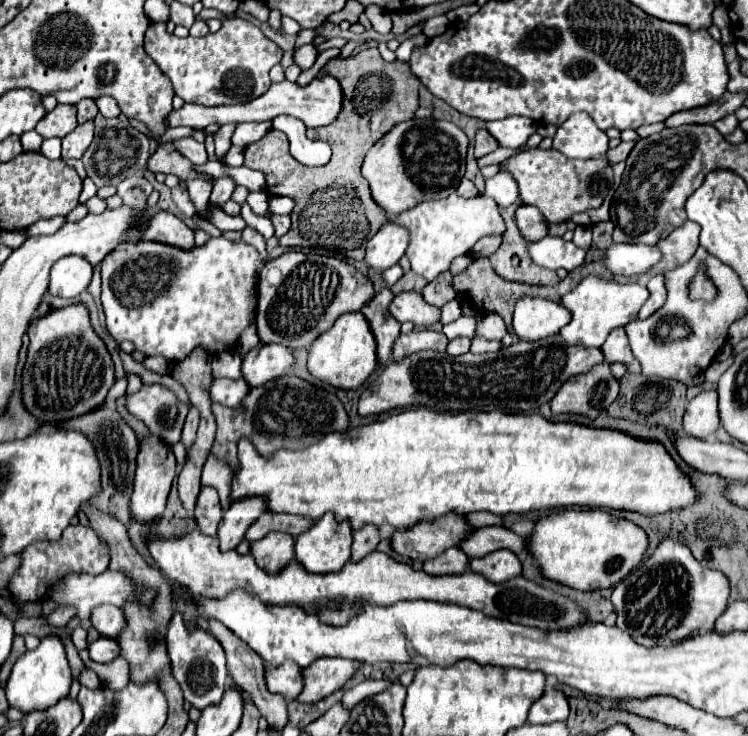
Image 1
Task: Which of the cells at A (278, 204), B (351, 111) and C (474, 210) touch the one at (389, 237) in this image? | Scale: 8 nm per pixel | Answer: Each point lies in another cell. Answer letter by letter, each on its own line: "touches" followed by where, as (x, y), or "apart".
A: apart
B: touches (371, 236)
C: touches (406, 230)

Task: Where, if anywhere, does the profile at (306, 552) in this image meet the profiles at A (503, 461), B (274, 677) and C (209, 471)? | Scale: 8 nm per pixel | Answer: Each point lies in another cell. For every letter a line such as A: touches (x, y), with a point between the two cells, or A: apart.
A: touches (336, 518)
B: apart
C: apart

